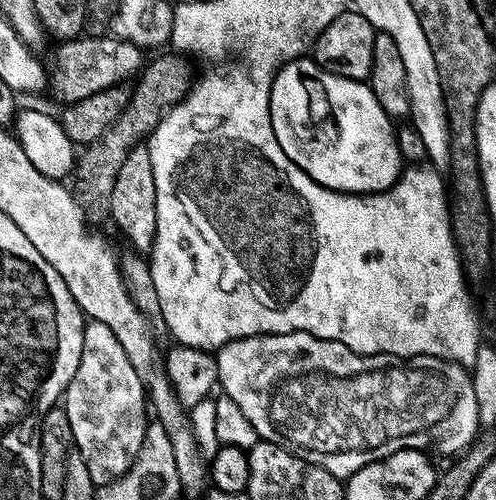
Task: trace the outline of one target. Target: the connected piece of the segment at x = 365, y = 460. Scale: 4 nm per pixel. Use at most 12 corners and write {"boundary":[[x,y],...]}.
{"boundary":[[416,358],[268,370],[294,453],[339,478],[478,410],[471,373]]}

